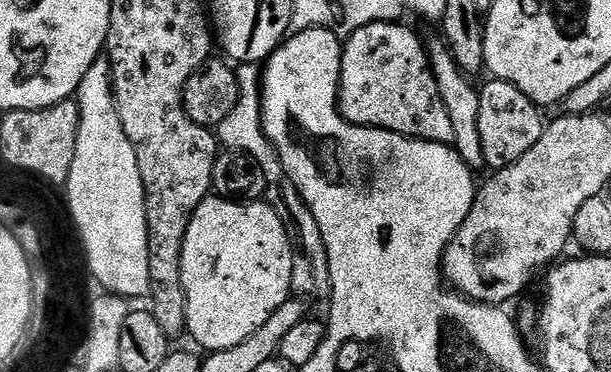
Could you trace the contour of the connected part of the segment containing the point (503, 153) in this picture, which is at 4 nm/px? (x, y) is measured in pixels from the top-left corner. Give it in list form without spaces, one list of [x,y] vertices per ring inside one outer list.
[[[486,79],[479,91],[479,139],[483,141],[483,158],[490,169],[506,168],[511,162],[519,162],[535,142],[545,133],[546,121],[541,120],[542,109],[534,104],[523,90],[511,82]]]

